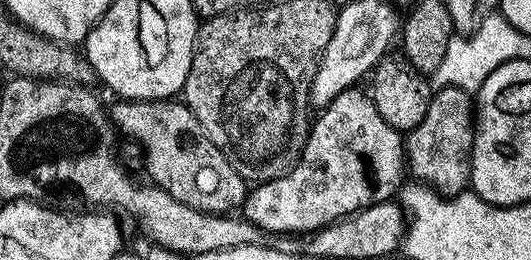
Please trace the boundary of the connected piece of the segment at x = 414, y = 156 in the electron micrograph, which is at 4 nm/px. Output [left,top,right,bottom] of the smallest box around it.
[405,88,476,197]

